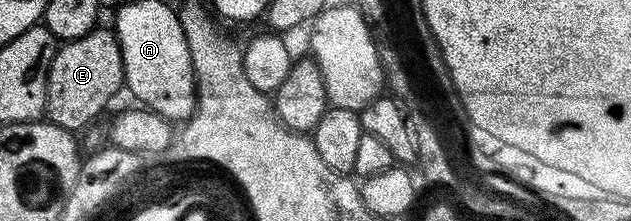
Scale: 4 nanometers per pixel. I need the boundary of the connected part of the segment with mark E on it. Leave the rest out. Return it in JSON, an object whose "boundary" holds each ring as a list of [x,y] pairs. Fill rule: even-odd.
{"boundary":[[[96,26],[88,34],[84,34],[84,38],[76,38],[75,40],[67,40],[59,47],[57,54],[54,56],[54,61],[50,67],[48,74],[48,86],[46,87],[46,111],[45,115],[48,117],[50,123],[66,128],[69,132],[77,133],[78,128],[82,128],[85,124],[90,124],[106,107],[110,104],[110,99],[117,94],[118,91],[123,91],[124,81],[126,79],[126,71],[124,70],[124,58],[122,57],[122,47],[118,44],[117,35],[109,27],[102,28],[103,26]]]}

